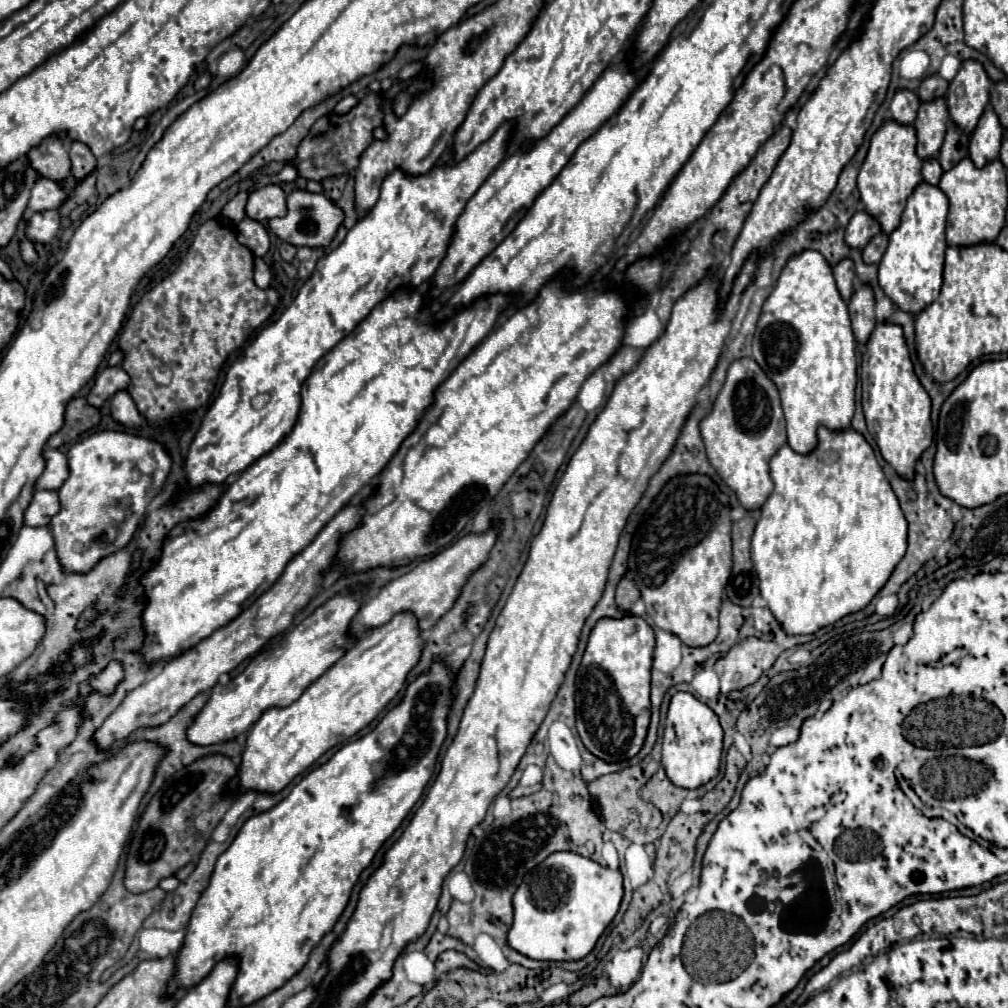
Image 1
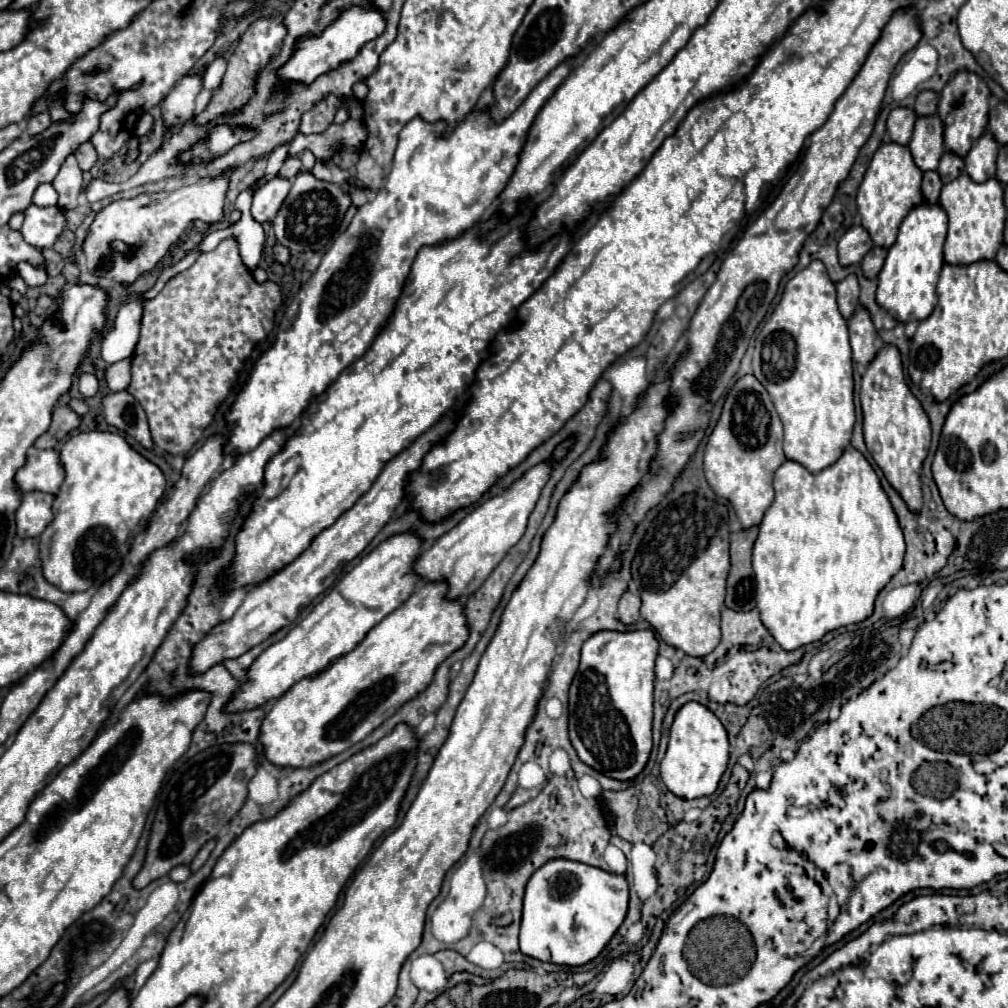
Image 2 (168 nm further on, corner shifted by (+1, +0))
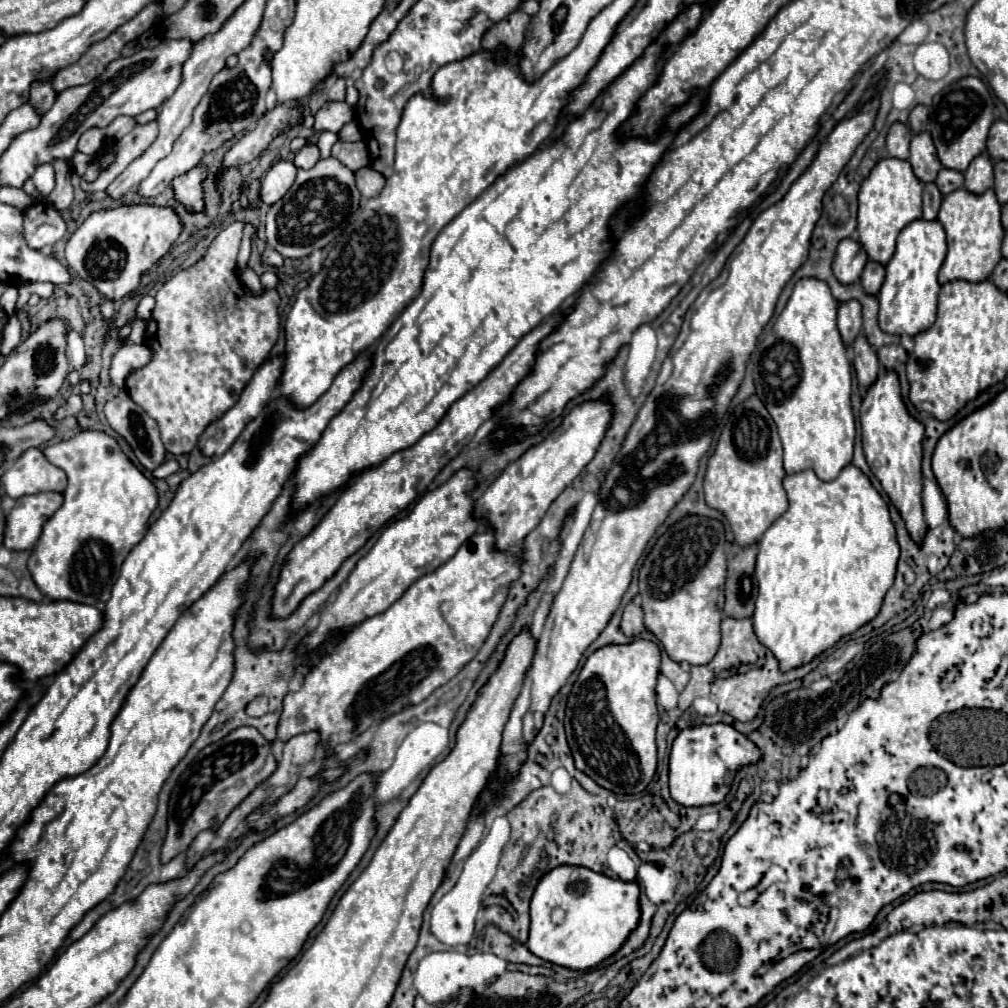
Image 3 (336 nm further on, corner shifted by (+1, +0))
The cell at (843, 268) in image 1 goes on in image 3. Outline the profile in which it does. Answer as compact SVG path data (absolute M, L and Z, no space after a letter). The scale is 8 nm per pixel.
M857 300L839 302L837 308L837 328L845 344L851 344L861 332L861 304Z

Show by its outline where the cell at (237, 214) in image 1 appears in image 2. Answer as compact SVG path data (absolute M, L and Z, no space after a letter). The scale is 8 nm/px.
M289 156L289 158L285 160L285 164L283 164L283 168L279 170L279 176L293 180L293 178L297 176L297 172L299 172L299 170L301 170L301 158Z

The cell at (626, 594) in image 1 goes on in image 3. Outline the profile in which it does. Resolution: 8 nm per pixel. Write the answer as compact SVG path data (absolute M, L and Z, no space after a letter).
M629 602L623 608L623 618L621 618L621 630L625 636L637 636L645 630L643 626L643 608L637 602Z

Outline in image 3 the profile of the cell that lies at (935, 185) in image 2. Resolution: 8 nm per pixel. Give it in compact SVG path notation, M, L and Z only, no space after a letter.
M927 182L923 186L923 218L925 220L935 220L939 206L941 206L941 192L935 182Z

